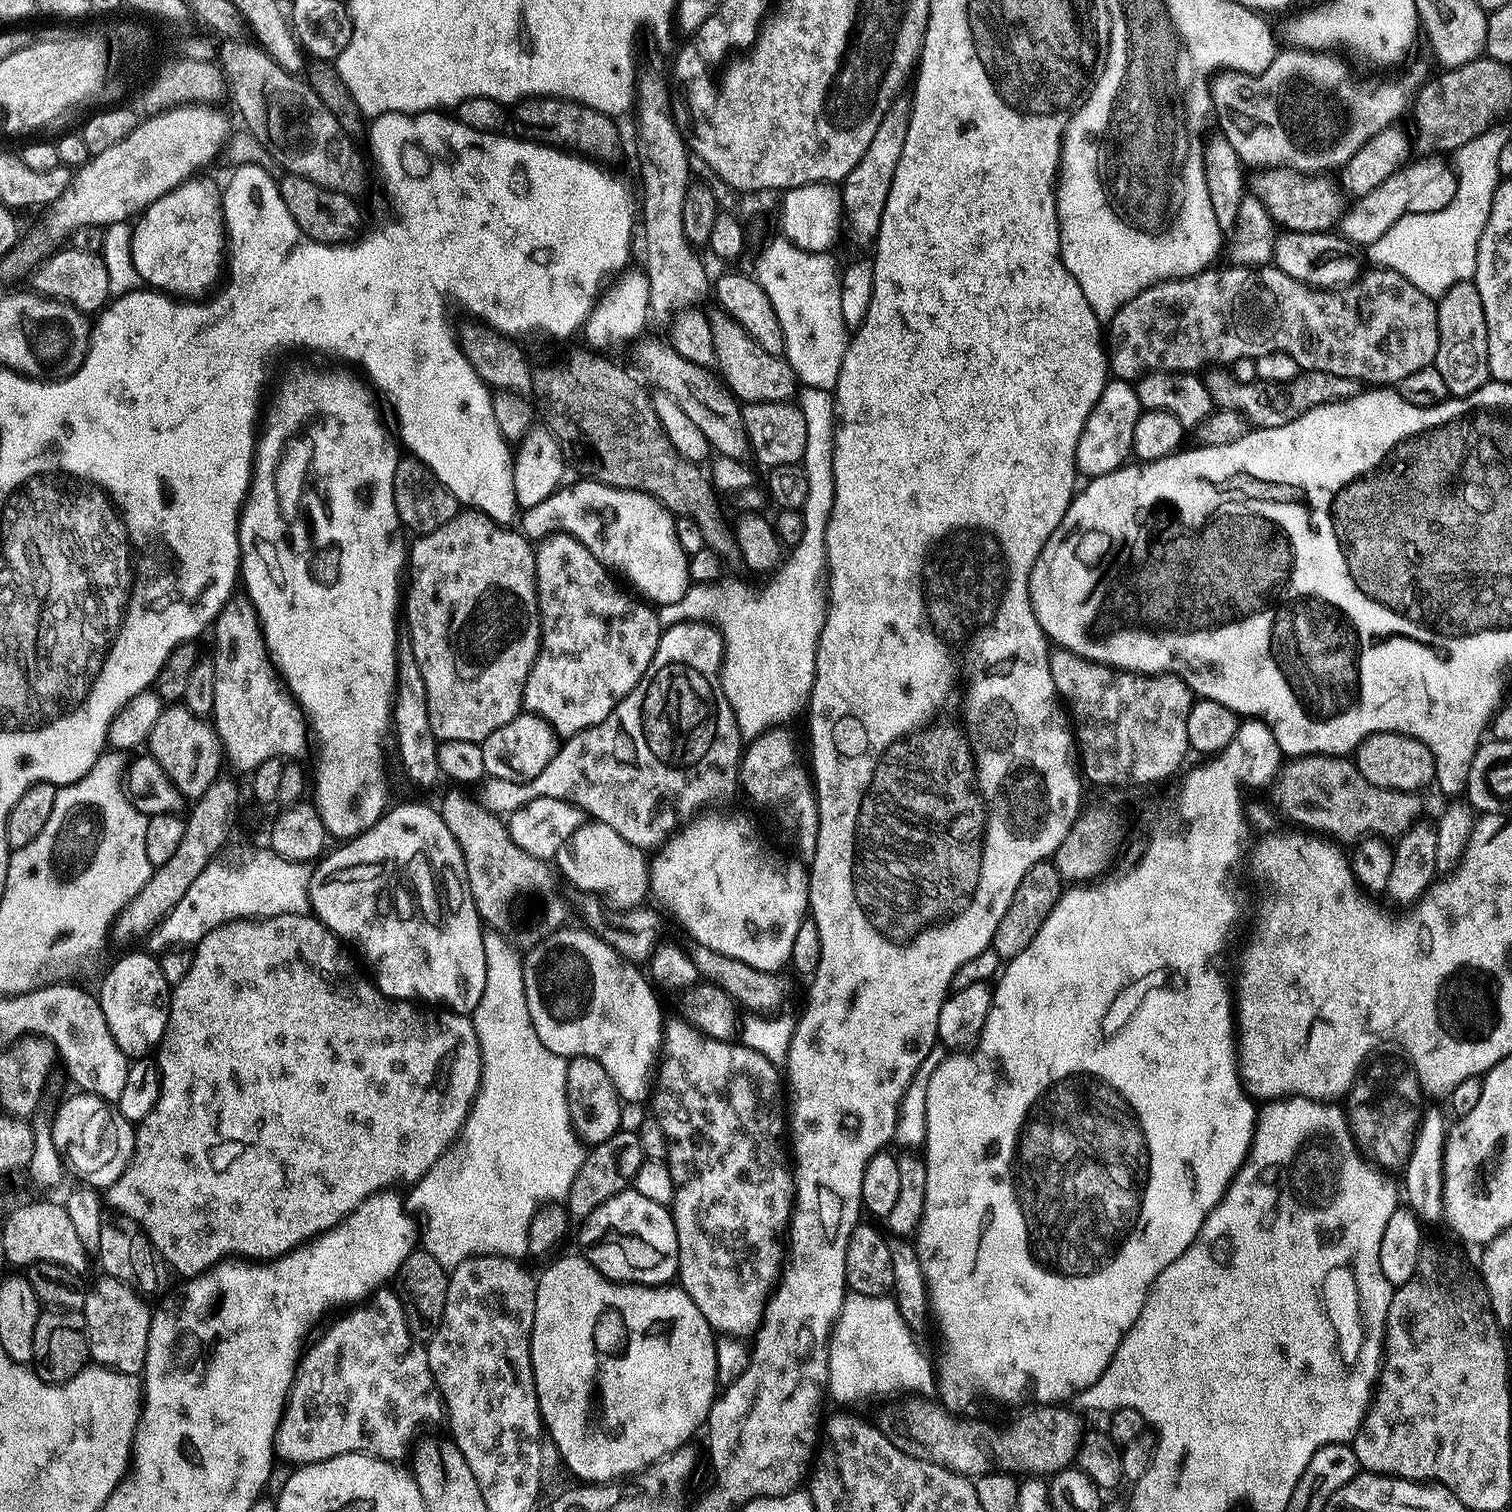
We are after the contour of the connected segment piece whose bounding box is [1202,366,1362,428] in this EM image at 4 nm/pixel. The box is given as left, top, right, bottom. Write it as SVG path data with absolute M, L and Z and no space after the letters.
M1216 366L1205 371L1202 379L1206 390L1210 394L1213 405L1217 409L1225 408L1231 412L1237 412L1249 425L1258 428L1273 428L1282 426L1294 418L1298 418L1313 404L1329 404L1338 400L1349 400L1362 391L1359 380L1351 380L1338 374L1326 374L1325 372L1301 371L1295 379L1287 383L1255 382L1247 384L1236 376L1231 376L1231 371Z

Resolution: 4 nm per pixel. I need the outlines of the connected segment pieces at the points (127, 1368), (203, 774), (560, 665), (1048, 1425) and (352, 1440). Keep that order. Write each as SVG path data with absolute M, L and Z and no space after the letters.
M106 1275L99 1279L92 1289L87 1289L82 1309L88 1327L90 1357L97 1365L113 1368L115 1372L143 1373L153 1309L149 1301L126 1282Z
M169 703L158 714L149 732L146 748L158 766L162 766L165 774L172 779L178 791L189 801L195 802L202 794L206 794L209 786L221 775L222 749L219 734L203 715L190 711L183 703Z
M558 531L543 539L534 548L536 597L540 603L540 652L526 678L523 707L543 717L561 737L567 738L602 722L621 698L638 686L658 650L662 616L651 603L637 598L631 591L623 592L616 585L617 577L573 536Z
M1036 1406L1033 1412L1020 1416L1007 1429L996 1427L996 1461L1000 1468L1009 1474L1021 1474L1025 1472L1028 1476L1051 1477L1053 1474L1069 1467L1077 1459L1081 1448L1081 1441L1086 1436L1086 1427L1080 1421L1079 1411L1071 1412L1068 1406Z
M366 1302L351 1310L345 1311L341 1320L336 1320L324 1332L324 1337L316 1345L309 1347L301 1355L296 1369L296 1378L292 1381L292 1391L288 1394L288 1402L284 1406L284 1416L276 1431L276 1456L279 1459L293 1460L293 1465L313 1464L330 1458L338 1458L342 1454L354 1454L361 1452L367 1456L375 1456L377 1460L391 1460L400 1462L409 1455L414 1441L417 1439L416 1431L422 1424L428 1424L445 1415L444 1401L440 1398L440 1392L434 1382L434 1374L430 1370L427 1347L417 1340L409 1332L392 1332L392 1308L369 1308Z

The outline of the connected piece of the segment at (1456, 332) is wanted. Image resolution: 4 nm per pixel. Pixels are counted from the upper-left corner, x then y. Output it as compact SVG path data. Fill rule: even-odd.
M1473 279L1455 283L1437 301L1439 348L1435 367L1446 381L1449 393L1472 393L1489 381L1489 338L1486 334L1485 311Z

